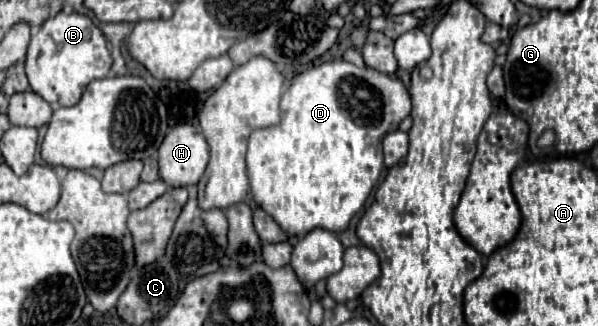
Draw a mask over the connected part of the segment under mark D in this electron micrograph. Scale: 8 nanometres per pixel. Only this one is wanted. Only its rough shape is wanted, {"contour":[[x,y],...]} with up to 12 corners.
{"contour":[[323,62],[251,132],[253,200],[347,230],[411,114],[395,76]]}

